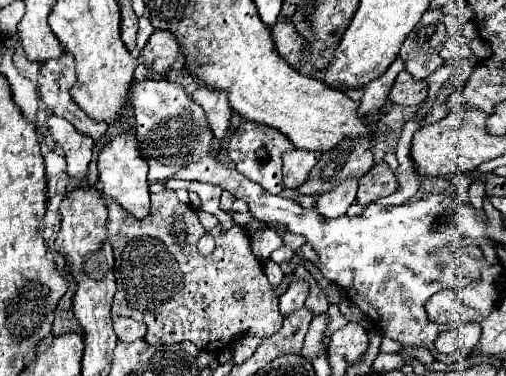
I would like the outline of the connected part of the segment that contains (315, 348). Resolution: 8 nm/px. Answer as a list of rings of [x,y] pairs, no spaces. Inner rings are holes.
[[[322,312],[322,314],[316,314],[310,322],[310,328],[308,328],[308,334],[304,338],[304,348],[302,348],[302,356],[306,360],[314,360],[318,356],[322,356],[326,350],[326,344],[324,344],[324,332],[326,332],[326,324],[328,324],[328,314]]]

